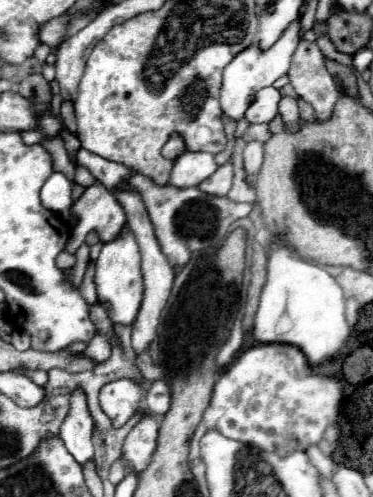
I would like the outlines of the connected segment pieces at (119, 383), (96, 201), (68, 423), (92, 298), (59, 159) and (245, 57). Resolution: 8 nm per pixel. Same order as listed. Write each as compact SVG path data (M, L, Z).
M132 378L114 380L100 390L100 408L112 420L114 428L124 426L144 402L144 386Z
M100 182L88 186L84 194L72 202L72 214L78 218L76 228L68 240L66 250L74 254L84 242L88 232L96 232L102 242L114 240L126 224L124 208L116 200L114 192L104 188Z
M76 390L70 400L70 412L60 428L60 438L66 450L74 456L74 460L80 466L90 462L94 456L92 430L94 430L94 422L86 408L86 396L82 390Z
M88 264L88 270L86 270L86 276L84 276L84 280L82 280L80 292L82 292L82 296L84 296L84 300L86 300L88 304L98 304L96 286L94 286L94 264Z
M54 138L54 140L44 142L44 146L50 150L50 156L52 156L52 162L54 162L54 170L66 174L68 178L74 178L76 164L74 164L74 162L70 160L70 156L66 154L64 142L62 142L60 138Z
M300 20L290 24L286 32L282 32L282 36L268 50L260 50L258 44L254 42L250 44L250 48L244 48L242 52L238 52L238 56L234 56L234 60L224 68L224 80L222 80L222 92L220 92L220 106L224 114L232 116L234 120L242 120L246 108L254 100L254 92L258 92L260 88L272 86L276 78L288 72L290 60L298 42L300 42Z

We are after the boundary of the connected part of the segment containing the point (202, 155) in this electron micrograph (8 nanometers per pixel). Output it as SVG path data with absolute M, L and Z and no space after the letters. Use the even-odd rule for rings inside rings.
M184 152L172 168L170 184L178 188L198 186L202 180L212 176L218 170L214 154L208 152Z

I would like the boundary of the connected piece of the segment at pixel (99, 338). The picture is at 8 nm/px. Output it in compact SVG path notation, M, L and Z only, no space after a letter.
M96 332L96 334L92 336L92 340L88 342L86 350L82 352L82 356L90 358L90 360L96 362L96 364L104 362L104 360L110 356L110 342L106 340L106 336L102 336L100 332Z

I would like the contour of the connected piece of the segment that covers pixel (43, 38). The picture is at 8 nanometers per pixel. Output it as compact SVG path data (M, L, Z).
M62 14L62 16L56 16L54 20L48 20L46 24L42 24L42 28L38 30L40 42L48 44L50 48L56 48L64 38L70 20L72 20L72 14Z

